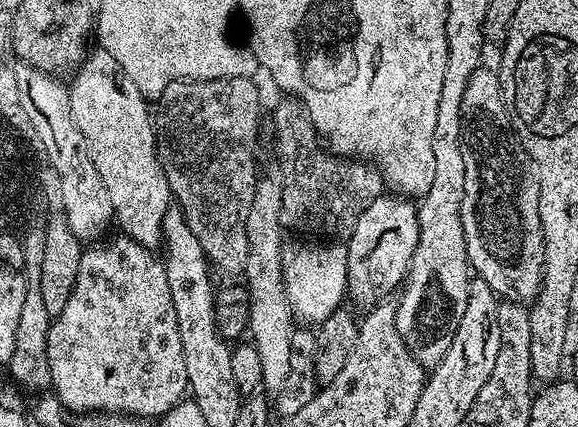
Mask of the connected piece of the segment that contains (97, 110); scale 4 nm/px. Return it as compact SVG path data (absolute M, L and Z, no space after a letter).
M100 49L86 54L72 79L73 83L68 84L71 117L75 117L75 125L87 137L91 161L95 161L95 170L111 196L116 226L121 226L120 230L139 245L160 248L161 222L171 206L173 194L157 156L157 133L150 104L125 76L119 61Z

